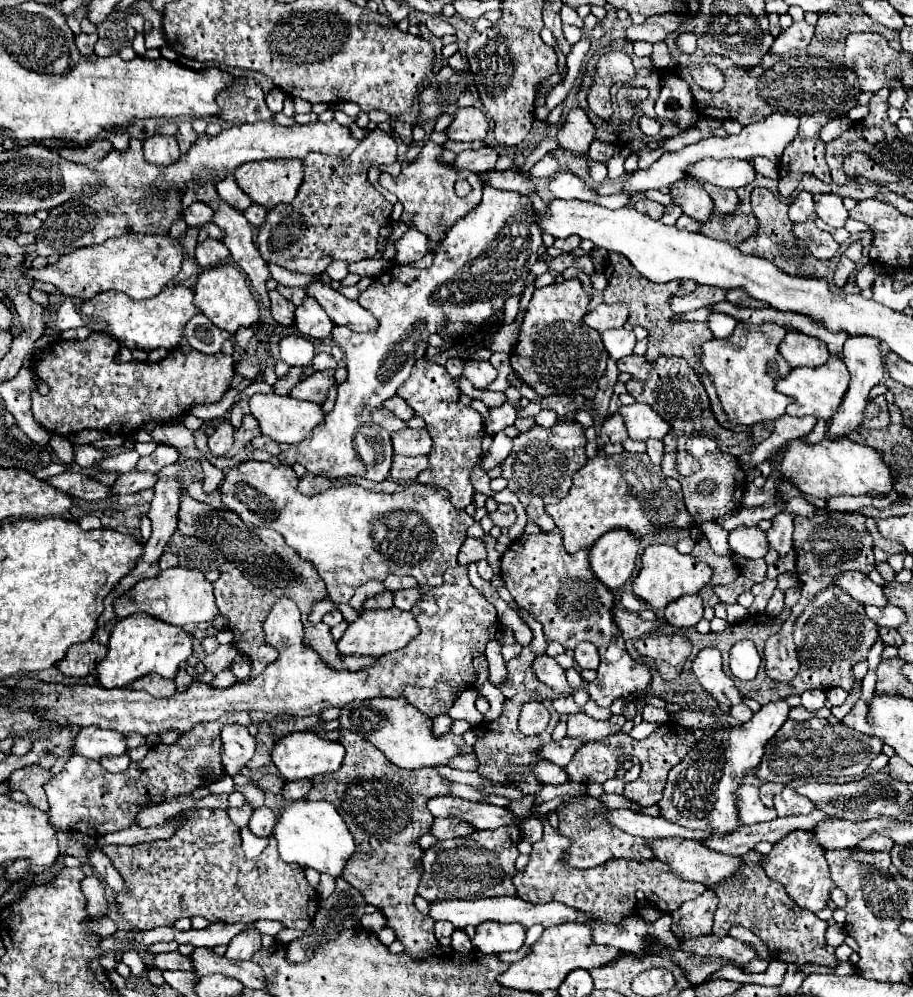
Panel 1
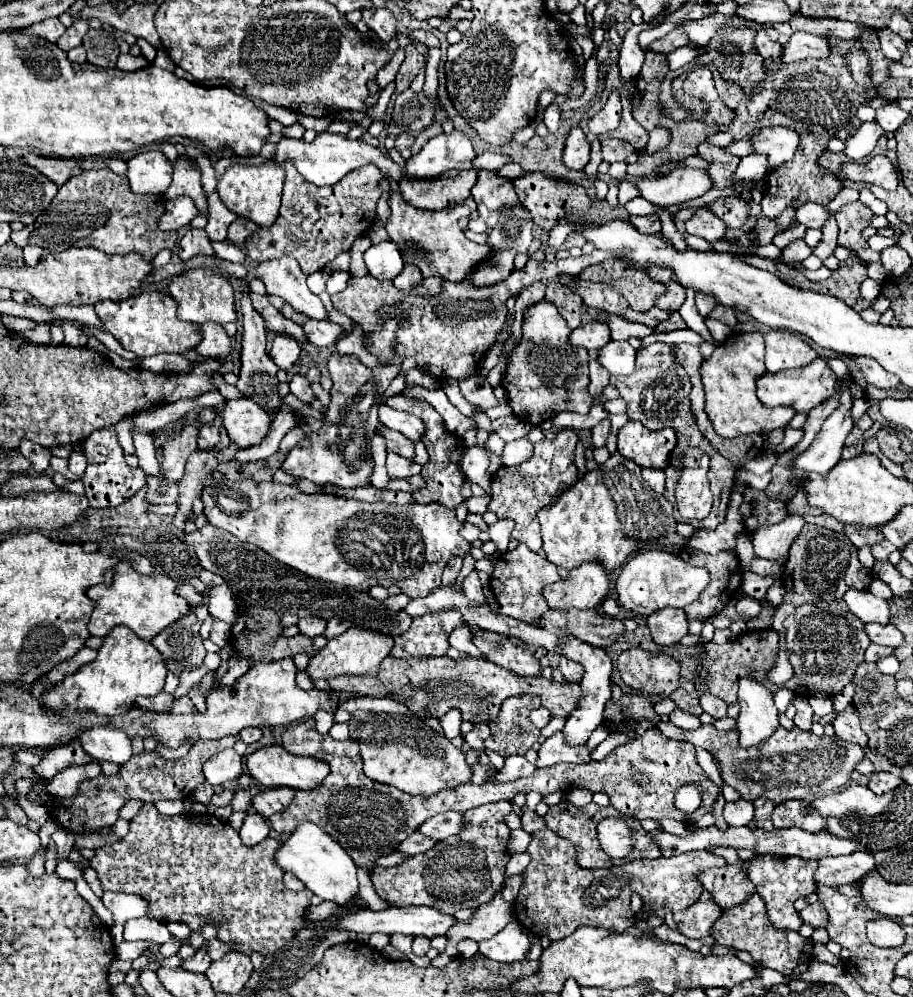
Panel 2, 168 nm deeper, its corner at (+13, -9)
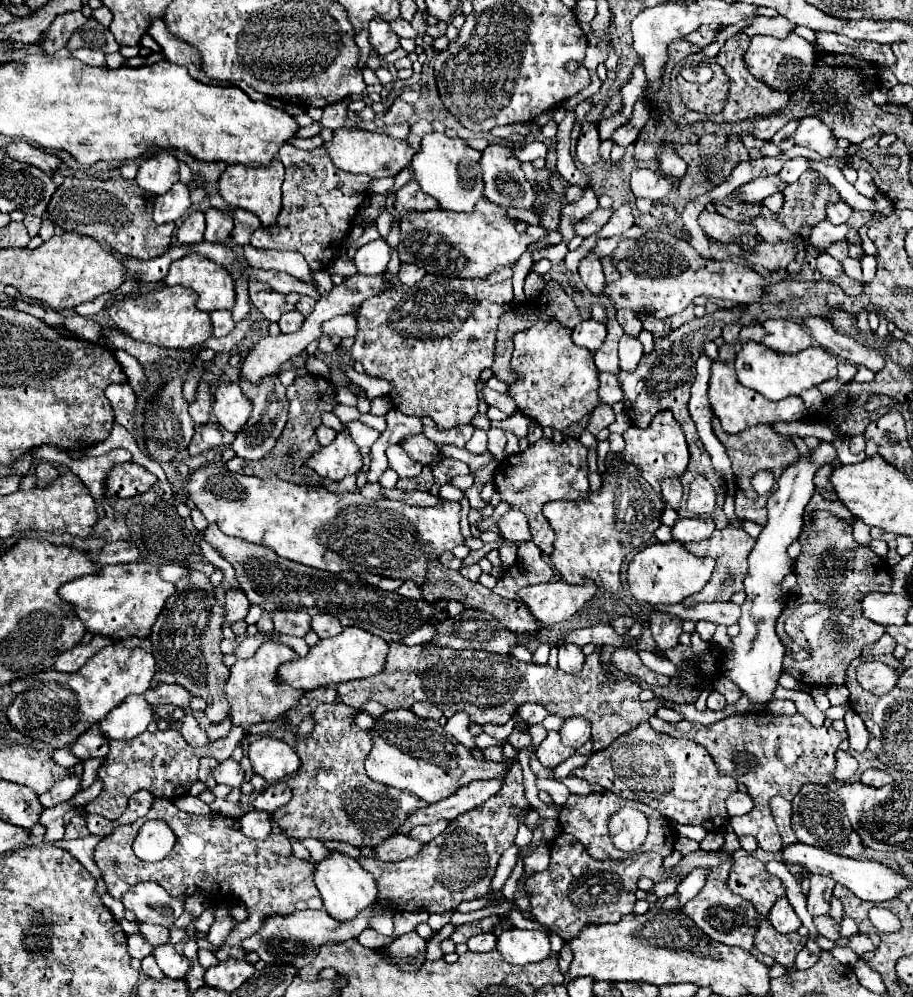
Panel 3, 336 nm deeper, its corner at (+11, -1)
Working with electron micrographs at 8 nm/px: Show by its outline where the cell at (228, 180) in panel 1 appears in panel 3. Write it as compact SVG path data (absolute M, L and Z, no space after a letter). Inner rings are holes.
M209 208L205 212L207 216L207 228L205 228L205 240L207 242L219 242L223 244L233 230L233 218L231 214L223 214L215 208Z

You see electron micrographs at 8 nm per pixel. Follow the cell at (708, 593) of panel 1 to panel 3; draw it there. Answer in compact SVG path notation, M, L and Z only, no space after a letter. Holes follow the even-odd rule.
M729 524L723 530L715 530L711 538L703 542L691 542L685 548L695 556L711 556L719 560L709 588L721 590L723 580L729 574L733 574L735 582L731 590L743 590L743 580L747 574L747 556L751 554L749 550L753 546L755 546L755 538L751 538L745 530Z

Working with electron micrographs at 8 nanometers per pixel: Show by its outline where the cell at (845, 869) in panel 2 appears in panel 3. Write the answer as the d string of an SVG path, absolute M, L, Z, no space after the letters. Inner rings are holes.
M811 876L809 878L811 888L807 894L807 908L809 914L815 916L827 916L829 914L829 900L831 900L831 892L835 882L831 882L831 878L823 878L823 876Z

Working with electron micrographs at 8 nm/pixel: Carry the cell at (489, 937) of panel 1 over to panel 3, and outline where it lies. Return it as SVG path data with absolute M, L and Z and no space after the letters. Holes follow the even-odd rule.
M503 930L497 940L497 950L509 964L531 964L541 962L551 954L549 934L537 930Z

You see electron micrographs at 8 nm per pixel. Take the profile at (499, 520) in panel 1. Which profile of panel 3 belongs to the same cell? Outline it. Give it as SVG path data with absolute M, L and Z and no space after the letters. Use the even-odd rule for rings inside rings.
M507 512L501 522L499 522L499 530L501 530L501 536L505 540L511 540L515 544L523 544L523 542L531 542L533 536L531 536L531 530L529 530L529 520L525 514L521 512Z

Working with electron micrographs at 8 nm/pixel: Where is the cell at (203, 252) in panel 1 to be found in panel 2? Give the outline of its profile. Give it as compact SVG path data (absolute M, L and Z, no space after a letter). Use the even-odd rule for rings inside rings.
M187 230L179 242L179 258L189 262L195 256L215 256L211 248L211 240L207 238L205 230Z

